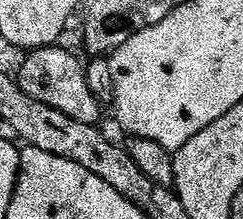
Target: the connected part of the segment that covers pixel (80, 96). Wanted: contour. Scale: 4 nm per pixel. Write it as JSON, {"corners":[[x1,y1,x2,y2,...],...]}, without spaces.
{"corners":[[63,45,43,46,31,51,28,58,20,66,18,81,22,92,26,96,31,96,38,100,38,104,49,105,50,108,57,109,58,112,65,113,73,120,78,120,81,124,88,124,99,127,100,110,102,103,90,92,90,84,86,84,86,66,79,62,68,50,63,50]]}

